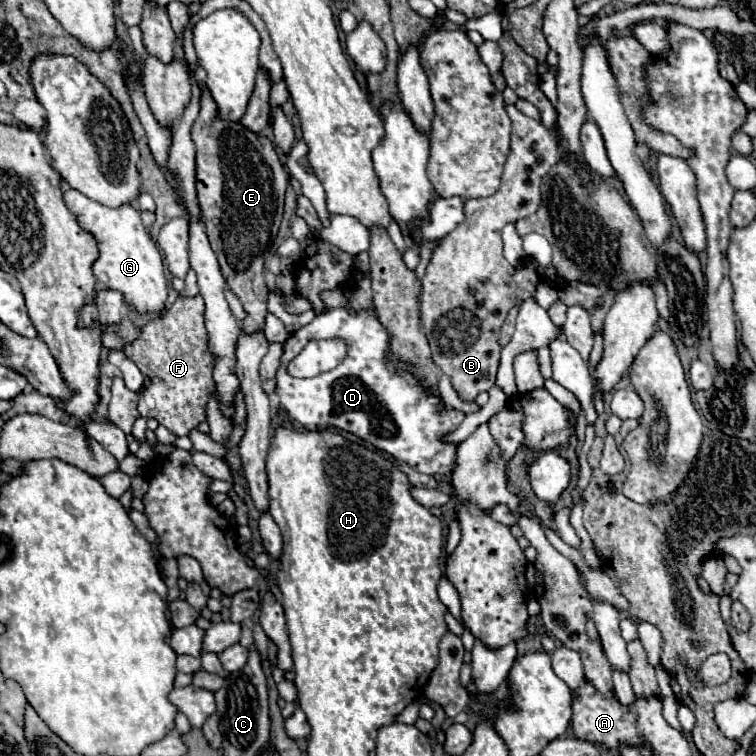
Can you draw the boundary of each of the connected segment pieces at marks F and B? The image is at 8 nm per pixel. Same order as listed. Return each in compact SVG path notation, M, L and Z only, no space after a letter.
M199 294L193 298L179 296L171 308L167 308L161 316L153 318L141 330L139 338L123 346L125 356L131 362L135 362L135 366L151 382L147 390L139 396L139 414L145 418L155 418L159 424L169 428L175 436L187 436L197 424L207 422L205 406L211 394L217 396L217 386L213 384L213 354L209 352L209 338L207 338L203 314L205 314L205 302Z
M507 106L507 112L513 122L513 130L511 130L511 152L509 152L505 168L503 168L501 188L489 198L465 200L465 220L451 234L447 234L441 240L441 248L437 248L437 252L433 252L427 272L421 280L423 282L421 318L423 318L425 336L431 344L433 362L445 374L451 376L453 388L465 400L475 400L475 396L479 392L489 390L495 384L495 376L497 376L497 368L499 368L499 352L501 352L499 332L501 332L501 326L503 326L509 310L515 306L515 300L517 300L517 296L515 296L517 286L513 280L515 268L503 256L503 242L501 242L499 230L503 230L505 224L517 222L519 218L525 218L539 208L541 178L549 172L551 166L557 164L557 156L559 156L557 140L541 122L527 118L515 106Z

